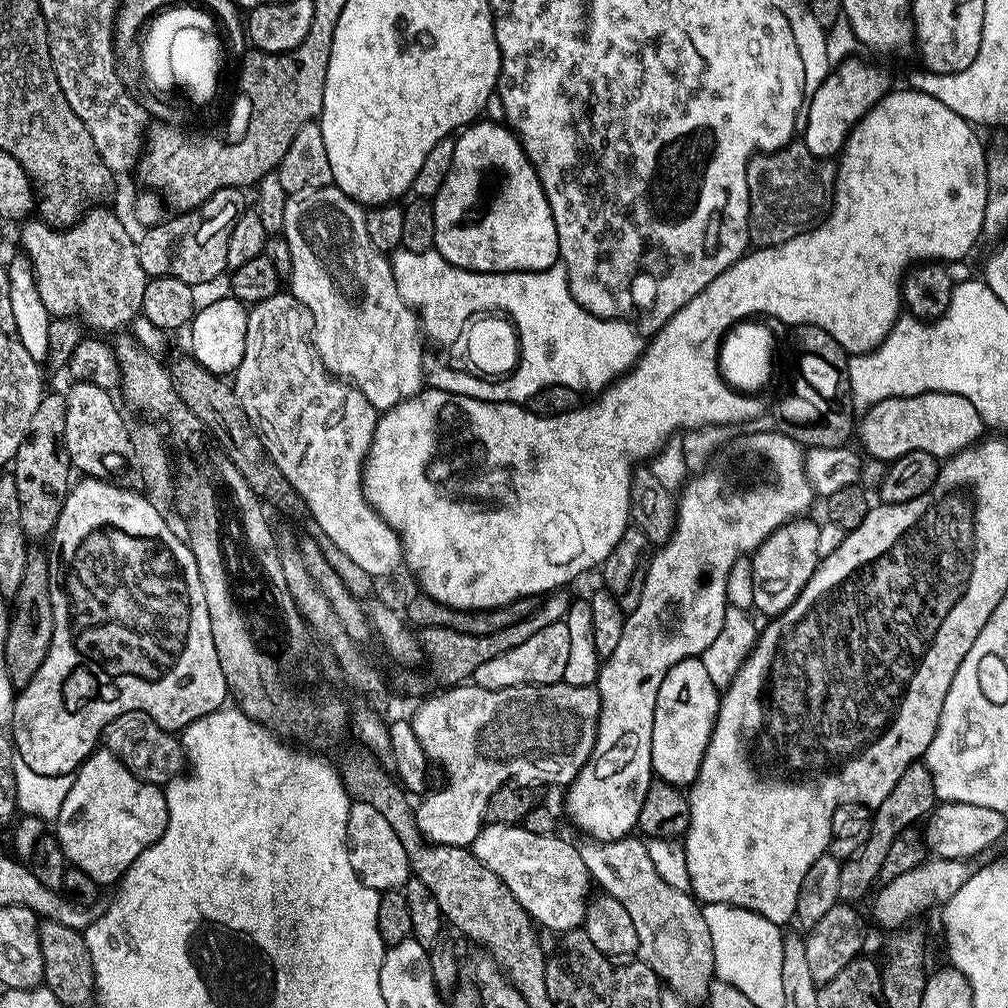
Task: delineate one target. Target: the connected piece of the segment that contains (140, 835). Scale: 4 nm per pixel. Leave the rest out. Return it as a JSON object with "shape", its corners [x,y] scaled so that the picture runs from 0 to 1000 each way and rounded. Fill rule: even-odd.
{"shape":[[[105,740],[96,741],[74,763],[73,780],[54,814],[54,828],[68,858],[83,864],[98,879],[114,878],[127,860],[165,823],[167,801],[163,782],[137,774]]]}

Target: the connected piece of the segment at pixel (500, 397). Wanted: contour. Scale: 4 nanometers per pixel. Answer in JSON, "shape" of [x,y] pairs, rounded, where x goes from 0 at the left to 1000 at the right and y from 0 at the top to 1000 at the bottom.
{"shape":[[[400,244],[392,247],[387,257],[395,292],[399,292],[401,299],[415,311],[420,332],[426,338],[444,341],[448,337],[449,340],[450,335],[458,331],[460,313],[468,313],[468,310],[484,310],[484,306],[505,310],[507,313],[512,313],[512,321],[516,321],[516,333],[520,333],[520,361],[516,361],[516,369],[512,369],[508,377],[500,377],[500,381],[480,381],[480,377],[468,377],[468,373],[455,373],[448,363],[435,366],[430,373],[428,370],[428,384],[446,389],[449,393],[465,393],[467,397],[485,397],[491,401],[520,401],[530,391],[546,383],[565,383],[576,391],[594,391],[608,377],[614,377],[635,354],[636,334],[622,317],[599,317],[569,300],[559,261],[548,262],[537,270],[467,270],[451,266],[435,249],[412,250]]]}

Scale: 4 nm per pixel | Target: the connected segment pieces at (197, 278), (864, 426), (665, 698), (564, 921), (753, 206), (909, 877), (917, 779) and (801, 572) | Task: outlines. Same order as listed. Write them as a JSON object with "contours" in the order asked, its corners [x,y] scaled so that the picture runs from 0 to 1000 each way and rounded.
{"contours":[[[[221,187],[195,206],[164,216],[146,227],[143,235],[138,235],[135,247],[141,260],[141,268],[148,276],[168,274],[191,284],[206,282],[218,273],[223,273],[224,244],[228,244],[228,228],[232,228],[234,215],[238,213],[243,191],[236,187]]],[[[920,389],[910,393],[888,393],[865,402],[856,410],[857,418],[851,421],[852,443],[865,451],[869,458],[884,458],[904,448],[918,448],[930,454],[945,452],[956,444],[962,444],[977,432],[978,422],[970,407],[966,407],[966,399],[962,399],[954,391],[945,389]]],[[[693,653],[673,657],[661,669],[661,673],[657,673],[657,681],[653,681],[653,696],[649,696],[649,724],[647,725],[647,764],[654,773],[679,784],[692,772],[692,764],[696,760],[700,740],[710,719],[714,692],[715,688],[708,681],[708,677],[704,677],[704,669],[700,669],[700,661],[696,661]]],[[[481,816],[476,822],[474,831],[466,838],[467,845],[473,849],[478,858],[484,859],[490,867],[498,871],[498,875],[506,881],[508,887],[517,899],[534,915],[537,922],[545,921],[551,927],[559,927],[576,920],[579,916],[580,900],[585,893],[583,877],[585,870],[574,840],[563,833],[559,833],[556,827],[543,829],[542,827],[528,827],[516,817],[490,817]]],[[[787,141],[771,147],[769,151],[754,151],[747,155],[740,169],[740,185],[742,186],[742,237],[750,246],[767,246],[792,232],[804,229],[821,215],[821,210],[825,206],[825,192],[829,188],[829,167],[824,158],[813,159],[808,153],[804,153],[798,142]]],[[[933,850],[920,852],[916,857],[887,871],[868,886],[870,889],[867,893],[867,909],[870,915],[878,920],[877,922],[892,922],[904,914],[901,912],[906,907],[911,907],[927,898],[929,900],[936,898],[961,874],[965,864],[965,858],[961,854]]],[[[910,756],[902,760],[899,768],[895,768],[891,776],[887,776],[887,784],[883,784],[883,788],[879,788],[879,792],[864,807],[864,821],[857,841],[846,852],[834,856],[831,871],[831,887],[834,894],[851,895],[849,893],[855,892],[861,884],[864,886],[870,880],[875,855],[878,854],[888,831],[900,820],[912,818],[930,797],[927,772],[920,758]]],[[[795,514],[767,526],[757,533],[754,543],[745,553],[748,595],[747,604],[754,606],[758,613],[769,613],[777,609],[790,596],[792,589],[804,577],[808,565],[813,562],[812,530],[813,520],[811,517]]]]}

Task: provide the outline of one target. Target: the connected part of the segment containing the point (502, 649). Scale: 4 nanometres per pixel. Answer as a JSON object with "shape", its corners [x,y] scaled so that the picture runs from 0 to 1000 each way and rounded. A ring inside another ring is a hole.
{"shape":[[[553,585],[541,590],[533,598],[530,609],[518,613],[518,617],[510,617],[510,621],[502,621],[502,625],[493,625],[490,629],[454,629],[454,625],[441,623],[420,624],[420,650],[429,658],[430,669],[440,678],[438,680],[451,681],[467,676],[471,672],[474,661],[486,657],[486,653],[494,653],[494,649],[502,649],[502,645],[510,645],[510,641],[518,641],[518,637],[522,637],[522,633],[530,633],[534,625],[560,615],[568,596],[568,592],[563,591],[562,588],[563,586]]]}

